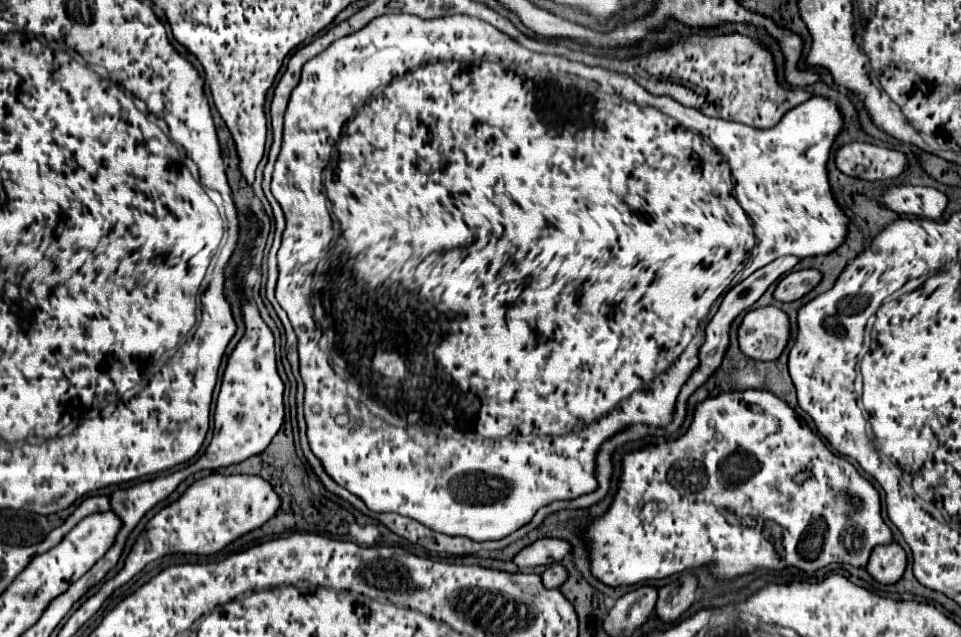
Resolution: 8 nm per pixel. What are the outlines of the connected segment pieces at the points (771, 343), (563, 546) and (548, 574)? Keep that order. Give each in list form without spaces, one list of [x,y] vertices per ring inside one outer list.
[[[775,306],[747,312],[739,330],[739,348],[753,360],[777,360],[789,340],[789,318]]]
[[[539,538],[515,554],[513,562],[517,568],[535,568],[561,562],[571,552],[571,546],[559,538]]]
[[[561,564],[549,566],[549,568],[541,574],[541,580],[543,580],[543,586],[547,586],[547,588],[559,588],[559,586],[567,580],[567,570],[565,570]]]

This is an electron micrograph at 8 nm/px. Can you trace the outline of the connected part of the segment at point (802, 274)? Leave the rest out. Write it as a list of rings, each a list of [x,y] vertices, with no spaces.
[[[797,270],[787,274],[775,288],[773,298],[779,302],[793,302],[801,296],[805,296],[809,290],[813,290],[821,282],[819,270]]]

